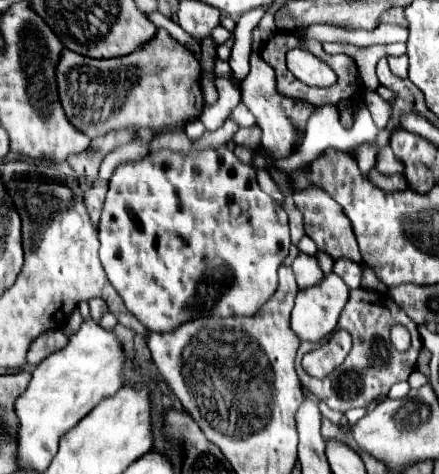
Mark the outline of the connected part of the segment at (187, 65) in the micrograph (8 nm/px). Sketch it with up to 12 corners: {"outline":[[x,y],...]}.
{"outline":[[158,29],[142,51],[62,49],[60,105],[82,133],[204,111],[200,63]]}

